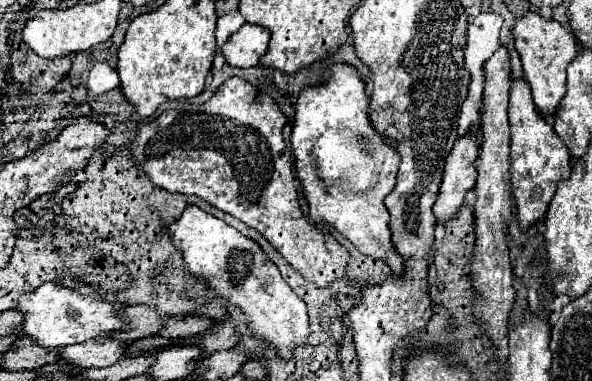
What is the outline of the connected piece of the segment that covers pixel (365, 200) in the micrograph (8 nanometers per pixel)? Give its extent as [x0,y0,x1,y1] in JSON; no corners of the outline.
[292,64,404,272]

